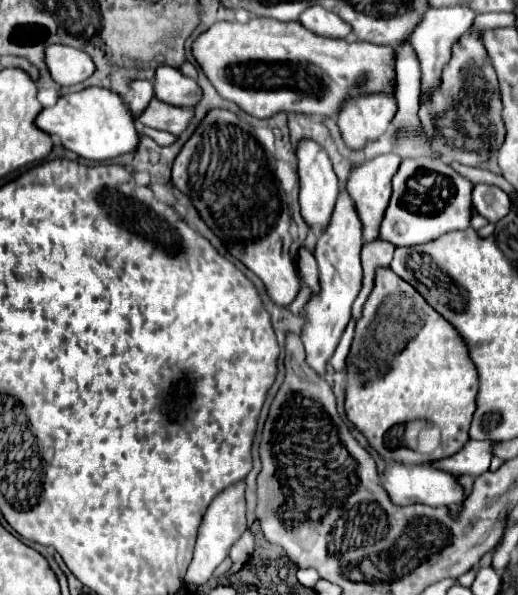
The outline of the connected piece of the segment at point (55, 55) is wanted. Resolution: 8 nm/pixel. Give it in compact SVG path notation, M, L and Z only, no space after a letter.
M68 45L48 47L46 65L52 73L52 79L58 85L66 85L66 87L86 81L96 71L96 65L86 51L80 51Z

